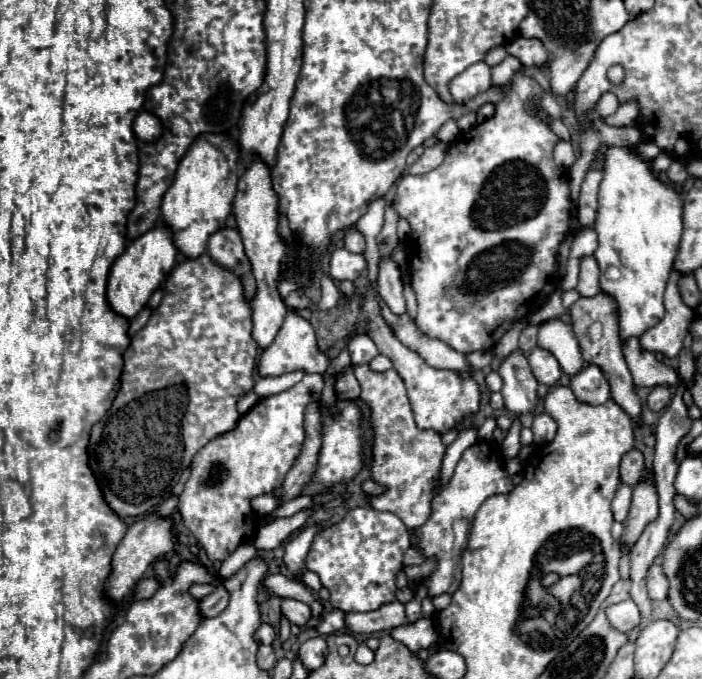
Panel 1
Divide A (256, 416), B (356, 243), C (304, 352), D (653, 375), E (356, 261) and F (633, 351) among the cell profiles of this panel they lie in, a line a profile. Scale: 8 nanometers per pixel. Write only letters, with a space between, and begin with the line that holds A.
A
B
C
D F
E

